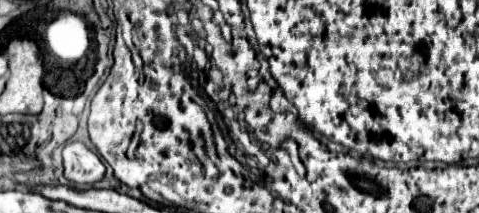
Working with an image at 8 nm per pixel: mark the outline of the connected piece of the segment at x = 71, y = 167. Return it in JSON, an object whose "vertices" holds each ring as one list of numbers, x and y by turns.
{"vertices":[[71,142,63,148,65,178,77,184,93,184,103,178,105,166,101,158,83,142]]}

